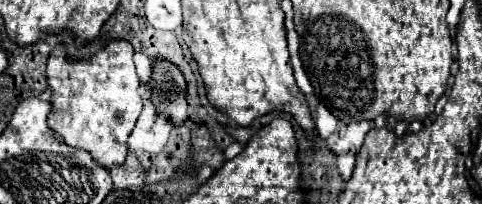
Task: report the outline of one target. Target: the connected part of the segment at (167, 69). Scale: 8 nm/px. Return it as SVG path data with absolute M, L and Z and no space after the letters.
M153 61L153 103L157 111L165 111L171 121L183 123L187 117L187 83L183 73L167 61Z

